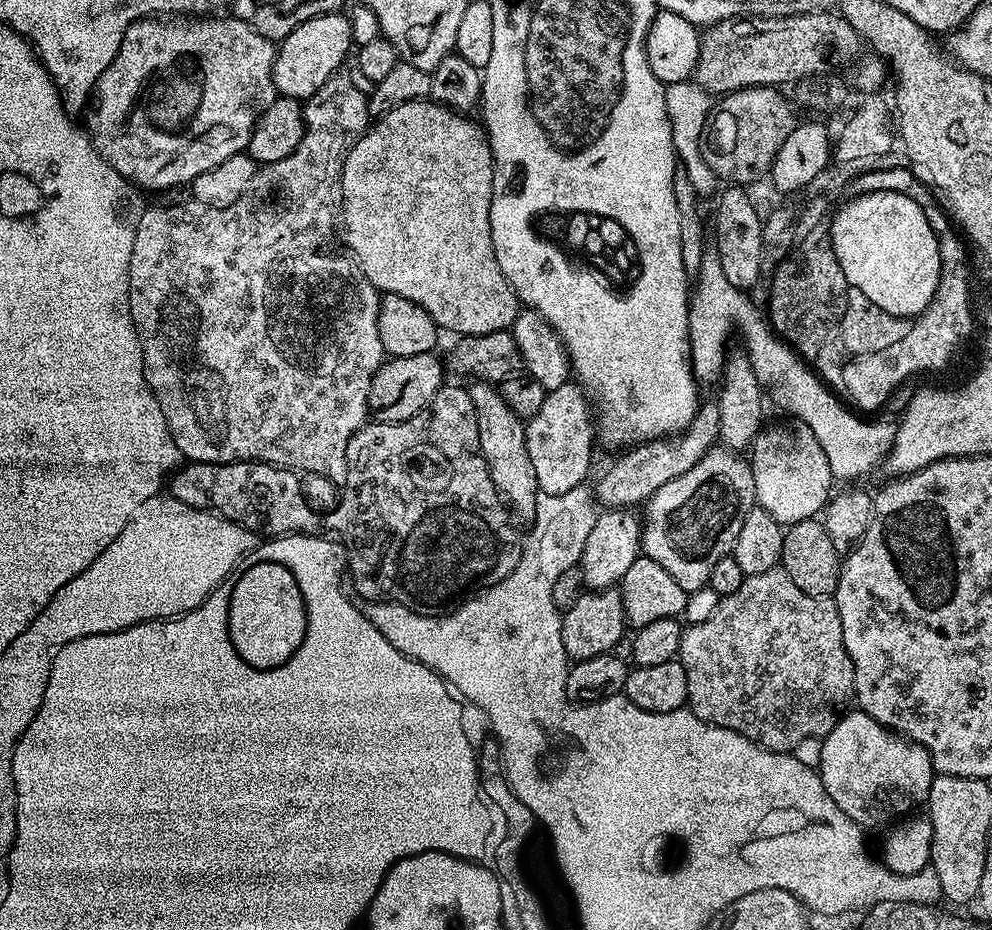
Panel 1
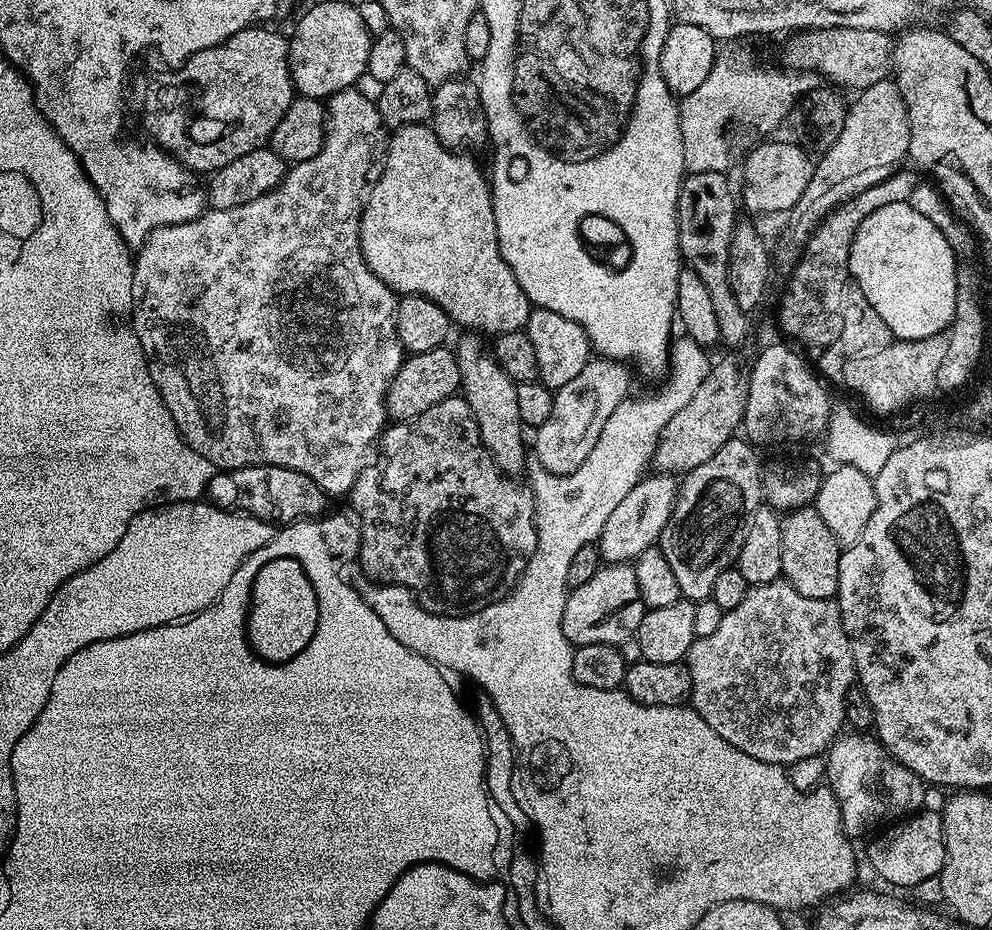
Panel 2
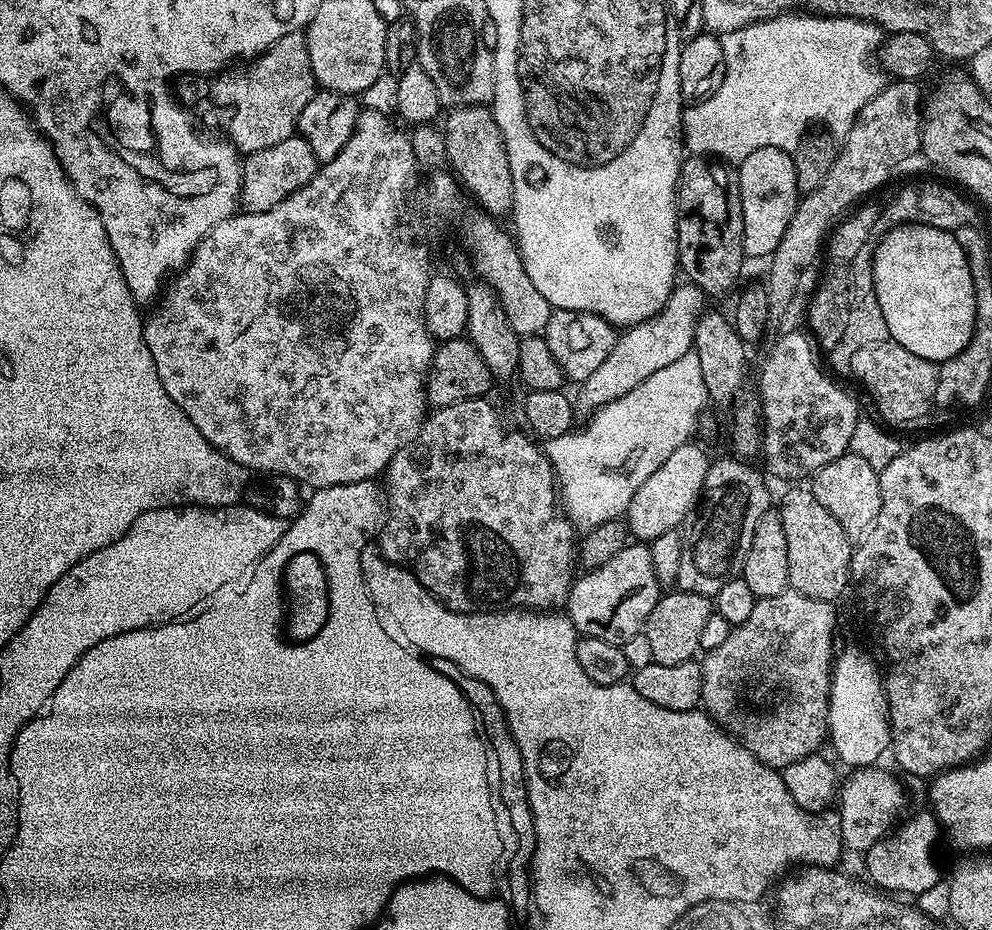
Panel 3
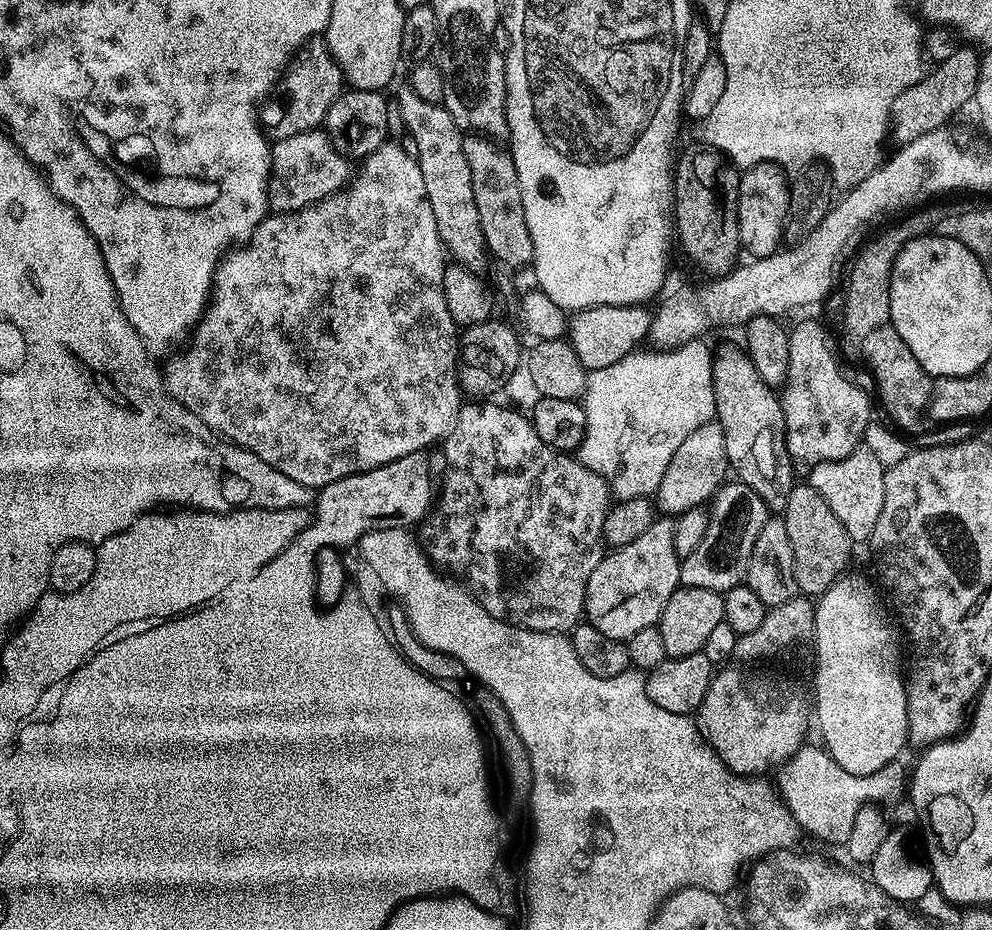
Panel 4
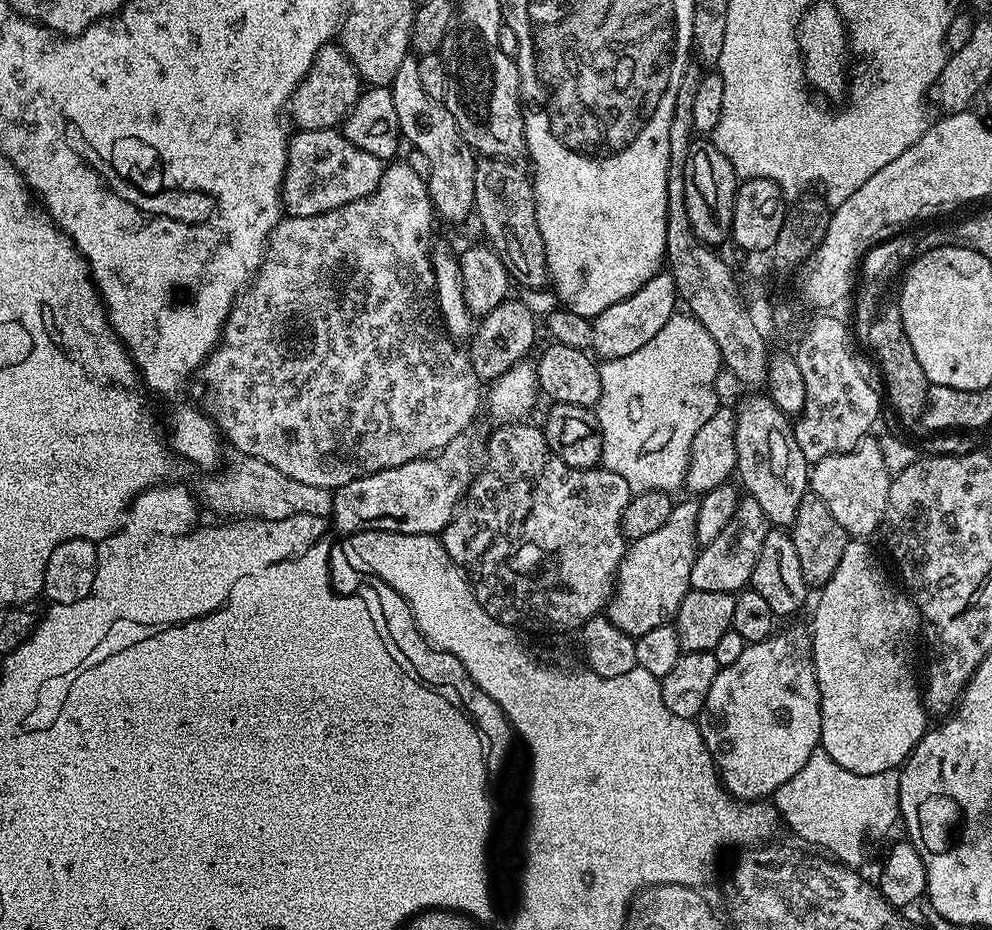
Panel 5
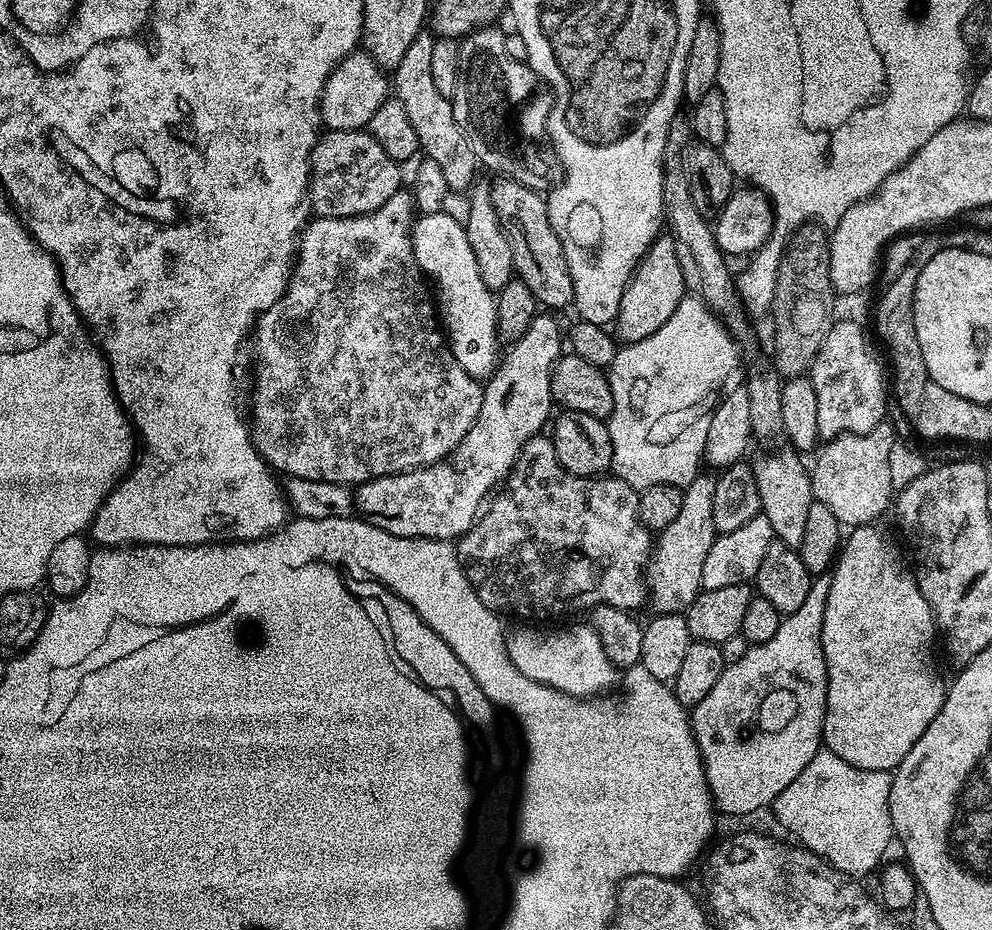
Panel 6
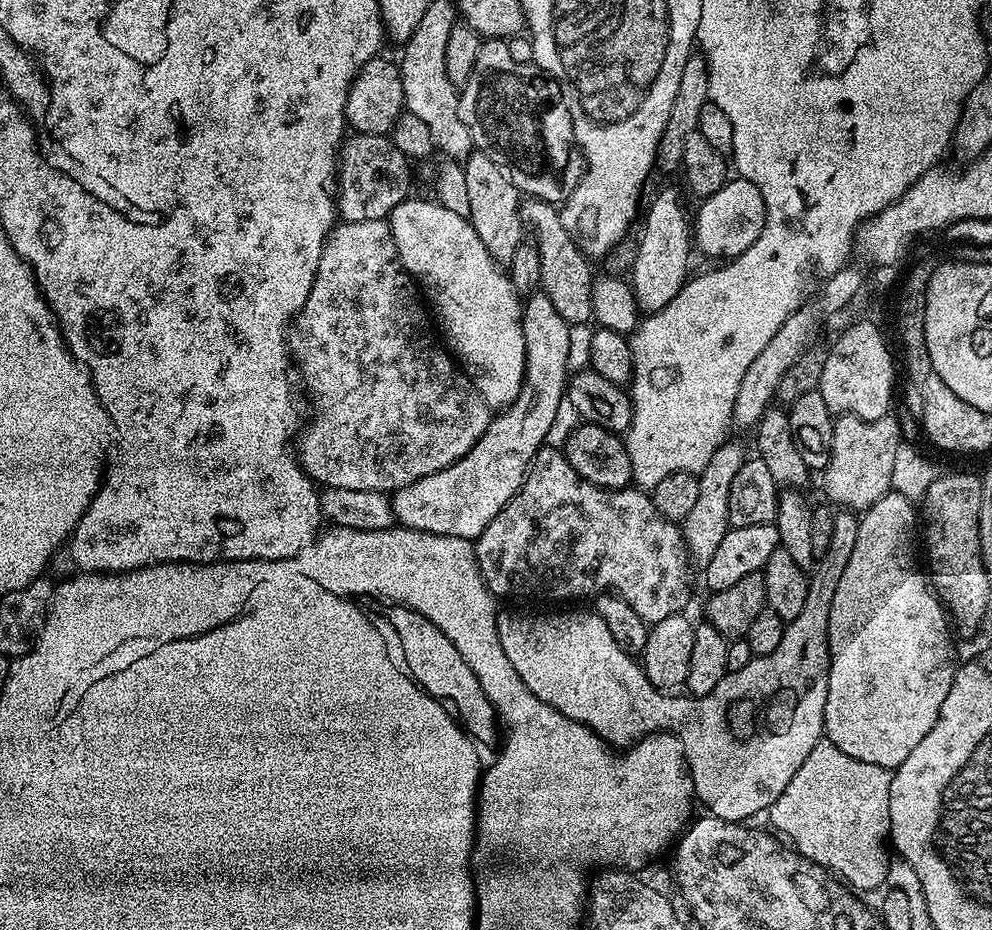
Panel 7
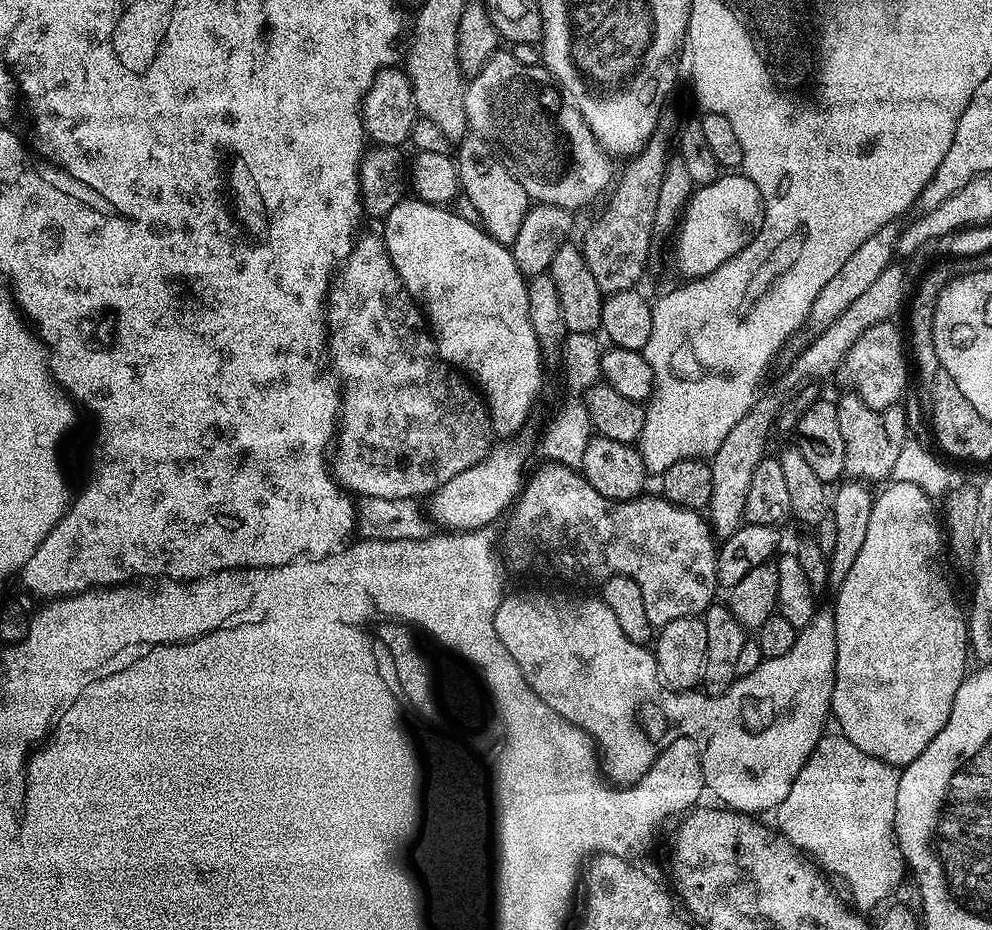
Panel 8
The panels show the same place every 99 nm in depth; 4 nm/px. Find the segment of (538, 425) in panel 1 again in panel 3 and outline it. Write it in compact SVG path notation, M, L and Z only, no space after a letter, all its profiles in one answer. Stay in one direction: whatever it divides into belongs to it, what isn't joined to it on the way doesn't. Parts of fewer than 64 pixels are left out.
M691 282L682 284L673 287L666 306L662 306L658 314L619 333L615 346L610 354L606 354L602 366L598 366L598 370L594 370L594 374L579 385L579 411L581 408L587 414L595 413L601 404L609 404L624 396L634 390L634 386L646 382L650 374L662 370L662 366L670 366L670 362L676 362L682 358L682 354L693 351L694 330L701 314L706 311L706 297L698 285Z

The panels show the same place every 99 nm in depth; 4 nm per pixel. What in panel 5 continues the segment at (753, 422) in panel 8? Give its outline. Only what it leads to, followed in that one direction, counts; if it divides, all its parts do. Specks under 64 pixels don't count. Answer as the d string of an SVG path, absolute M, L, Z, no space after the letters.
M688 498L673 503L670 518L666 518L663 526L658 530L646 534L646 538L638 538L627 545L624 557L616 571L616 579L612 590L612 597L606 605L606 615L618 630L630 634L633 638L646 634L646 630L654 630L654 626L662 626L669 623L675 617L678 606L682 604L682 598L692 588L690 582L690 570L696 561L698 545L696 543L696 523L698 522L699 499Z

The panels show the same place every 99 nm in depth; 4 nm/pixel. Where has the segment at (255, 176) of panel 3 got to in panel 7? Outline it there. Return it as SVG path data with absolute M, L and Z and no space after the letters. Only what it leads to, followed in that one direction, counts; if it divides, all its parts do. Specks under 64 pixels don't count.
M355 133L351 136L343 141L337 157L336 208L339 217L345 223L387 219L409 195L408 158L393 146L387 135Z

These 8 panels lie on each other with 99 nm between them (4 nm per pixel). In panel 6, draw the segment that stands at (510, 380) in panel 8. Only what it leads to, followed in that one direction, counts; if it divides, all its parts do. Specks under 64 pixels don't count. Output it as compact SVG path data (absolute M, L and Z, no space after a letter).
M442 211L421 215L412 225L412 253L434 289L438 316L454 358L478 381L492 376L502 360L498 300L493 289L482 282L482 274L478 274L478 258L474 258L467 227Z

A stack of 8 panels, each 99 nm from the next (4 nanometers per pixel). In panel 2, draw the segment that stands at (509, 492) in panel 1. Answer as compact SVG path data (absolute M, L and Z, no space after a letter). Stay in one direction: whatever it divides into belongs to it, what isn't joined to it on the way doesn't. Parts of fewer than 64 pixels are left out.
M471 330L463 333L457 344L454 344L456 361L460 367L460 392L465 402L472 407L474 418L478 422L478 434L482 438L482 442L486 446L486 450L494 458L494 462L505 474L516 474L512 472L520 472L524 468L524 459L530 456L530 452L524 449L524 431L526 425L522 414L518 414L518 390L516 389L517 381L510 379L506 374L506 370L502 370L502 366L496 361L495 355L484 345L485 337Z

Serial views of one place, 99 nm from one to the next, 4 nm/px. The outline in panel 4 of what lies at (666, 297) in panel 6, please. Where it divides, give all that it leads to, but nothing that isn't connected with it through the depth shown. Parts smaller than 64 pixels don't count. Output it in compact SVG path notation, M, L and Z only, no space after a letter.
M603 304L597 308L581 308L576 316L567 321L566 339L571 344L578 362L588 372L602 370L602 366L614 366L622 358L631 356L633 352L645 343L650 326L652 325L652 312L644 306L629 306L619 308Z

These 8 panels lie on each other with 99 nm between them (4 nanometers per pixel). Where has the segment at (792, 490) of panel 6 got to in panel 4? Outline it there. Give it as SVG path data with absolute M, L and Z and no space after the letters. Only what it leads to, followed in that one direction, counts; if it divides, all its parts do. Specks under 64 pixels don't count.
M732 344L715 349L712 389L716 403L714 420L725 435L729 469L737 479L755 490L771 511L783 511L789 491L795 485L796 474L788 454L779 395L762 382L762 374L754 370L754 362L750 362L747 351Z

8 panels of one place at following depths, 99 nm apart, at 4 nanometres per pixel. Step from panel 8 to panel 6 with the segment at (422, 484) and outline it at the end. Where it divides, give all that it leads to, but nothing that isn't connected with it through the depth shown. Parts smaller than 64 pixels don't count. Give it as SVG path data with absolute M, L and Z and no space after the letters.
M399 190L372 213L350 217L322 216L313 219L303 229L302 247L294 260L288 290L278 305L280 316L264 314L258 320L261 336L256 340L256 348L260 351L260 360L264 365L256 372L256 405L252 408L250 440L273 469L281 468L288 472L289 477L297 476L303 480L359 486L368 480L377 480L379 476L397 476L399 472L411 472L414 468L437 464L459 446L480 416L484 397L481 381L462 370L458 358L454 358L442 331L438 308L430 295L426 277L412 253L412 212L414 213L413 193Z

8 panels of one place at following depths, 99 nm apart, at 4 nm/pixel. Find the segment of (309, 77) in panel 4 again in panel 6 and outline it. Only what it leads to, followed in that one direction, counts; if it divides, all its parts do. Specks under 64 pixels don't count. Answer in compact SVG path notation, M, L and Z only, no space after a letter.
M363 50L351 52L336 65L336 69L328 75L328 81L324 83L324 90L318 101L319 119L323 123L325 120L329 124L327 127L332 130L367 129L369 122L372 121L378 110L378 106L384 104L384 101L389 97L390 82L389 79L387 82L385 76L387 76L385 71L376 66L367 52Z

